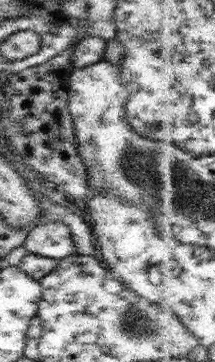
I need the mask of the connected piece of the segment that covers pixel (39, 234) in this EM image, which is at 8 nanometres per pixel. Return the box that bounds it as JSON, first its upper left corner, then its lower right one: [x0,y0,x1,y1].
[25,221,77,260]

